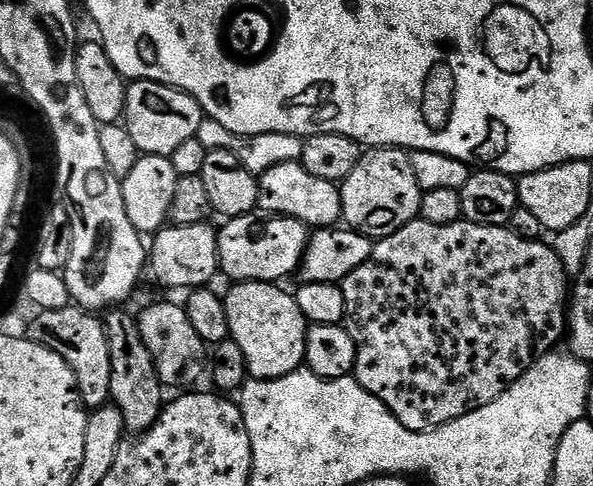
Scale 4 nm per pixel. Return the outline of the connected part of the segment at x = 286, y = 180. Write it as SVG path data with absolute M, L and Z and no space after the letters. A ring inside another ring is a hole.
M280 163L258 177L258 209L263 214L291 217L314 229L329 229L342 221L342 191L335 182L308 175L301 163Z

